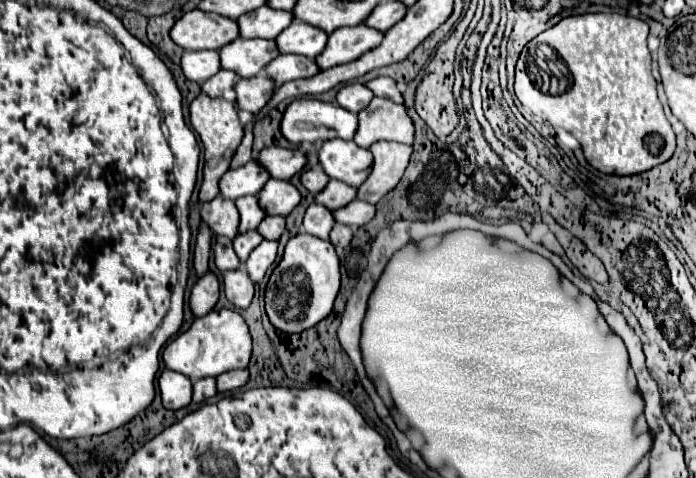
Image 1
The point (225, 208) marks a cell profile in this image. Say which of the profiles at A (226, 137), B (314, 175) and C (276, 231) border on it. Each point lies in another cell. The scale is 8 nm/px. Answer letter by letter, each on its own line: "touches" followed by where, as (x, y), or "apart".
A: touches (210, 199)
B: apart
C: apart

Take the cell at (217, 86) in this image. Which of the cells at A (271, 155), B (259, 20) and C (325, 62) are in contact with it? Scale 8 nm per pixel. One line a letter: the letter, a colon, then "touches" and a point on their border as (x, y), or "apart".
A: apart
B: apart
C: apart

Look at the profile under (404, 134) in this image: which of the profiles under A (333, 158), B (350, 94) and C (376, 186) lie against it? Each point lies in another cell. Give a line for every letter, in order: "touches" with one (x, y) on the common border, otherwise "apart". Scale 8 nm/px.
A: touches (360, 145)
B: touches (367, 106)
C: touches (390, 140)

